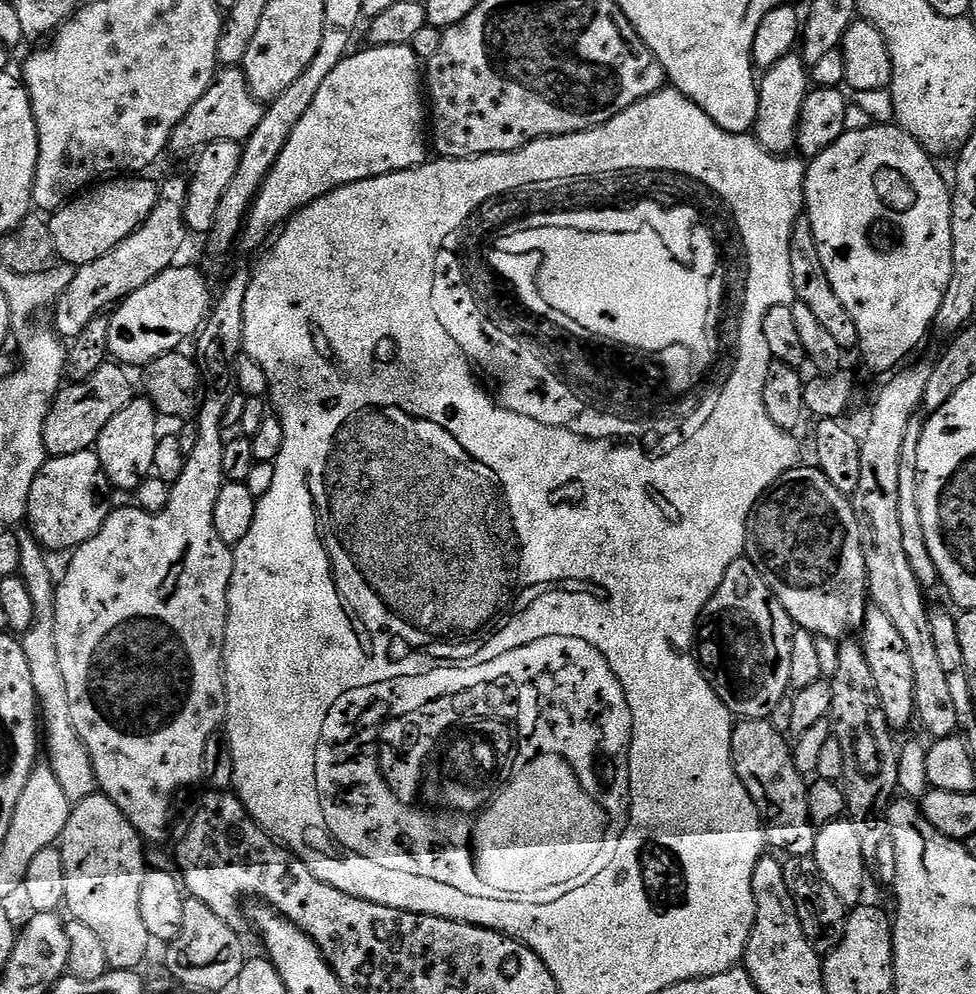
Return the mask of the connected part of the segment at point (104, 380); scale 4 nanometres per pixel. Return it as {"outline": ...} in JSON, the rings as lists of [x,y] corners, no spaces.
{"outline":[[[107,362],[85,381],[68,382],[61,387],[48,412],[46,443],[49,457],[86,452],[95,445],[110,418],[134,399],[132,380],[123,371],[127,372],[119,363]]]}

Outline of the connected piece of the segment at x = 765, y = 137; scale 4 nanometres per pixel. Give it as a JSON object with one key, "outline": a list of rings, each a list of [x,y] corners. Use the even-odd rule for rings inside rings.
{"outline":[[[793,54],[782,58],[782,62],[767,69],[759,77],[758,114],[754,118],[754,135],[758,143],[772,153],[773,156],[787,157],[788,151],[796,148],[796,131],[798,118],[802,114],[802,102],[810,91],[810,68],[805,64],[803,56]]]}

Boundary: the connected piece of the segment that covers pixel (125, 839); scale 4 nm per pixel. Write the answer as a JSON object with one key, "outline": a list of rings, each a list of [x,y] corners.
{"outline":[[[97,794],[75,801],[58,847],[66,866],[67,915],[94,930],[106,950],[109,969],[117,972],[139,969],[150,945],[148,931],[142,923],[142,910],[138,907],[146,871],[145,841],[108,796]]]}

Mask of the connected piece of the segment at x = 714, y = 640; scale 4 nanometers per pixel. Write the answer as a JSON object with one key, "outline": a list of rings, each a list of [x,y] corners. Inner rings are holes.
{"outline":[[[741,558],[726,570],[722,586],[710,598],[704,607],[698,628],[698,659],[704,669],[704,676],[718,694],[718,698],[728,707],[733,717],[746,720],[766,720],[779,703],[785,700],[790,692],[790,646],[794,625],[790,614],[782,602],[772,592],[772,587],[762,578],[754,562]]]}

